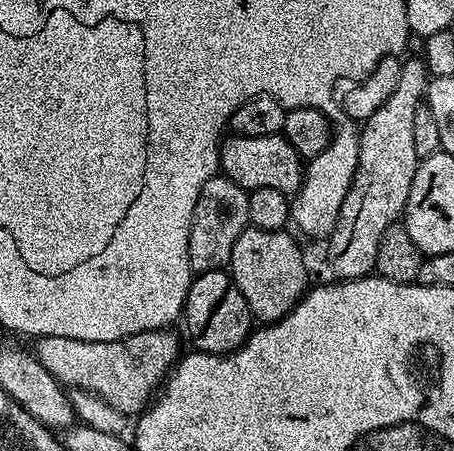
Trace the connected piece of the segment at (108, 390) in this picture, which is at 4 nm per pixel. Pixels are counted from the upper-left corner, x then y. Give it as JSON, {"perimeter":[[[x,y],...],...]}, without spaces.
{"perimeter":[[[170,328],[149,330],[111,342],[84,342],[68,340],[66,336],[48,336],[33,343],[32,353],[63,387],[94,394],[116,411],[137,416],[155,397],[180,357],[174,332]]]}

